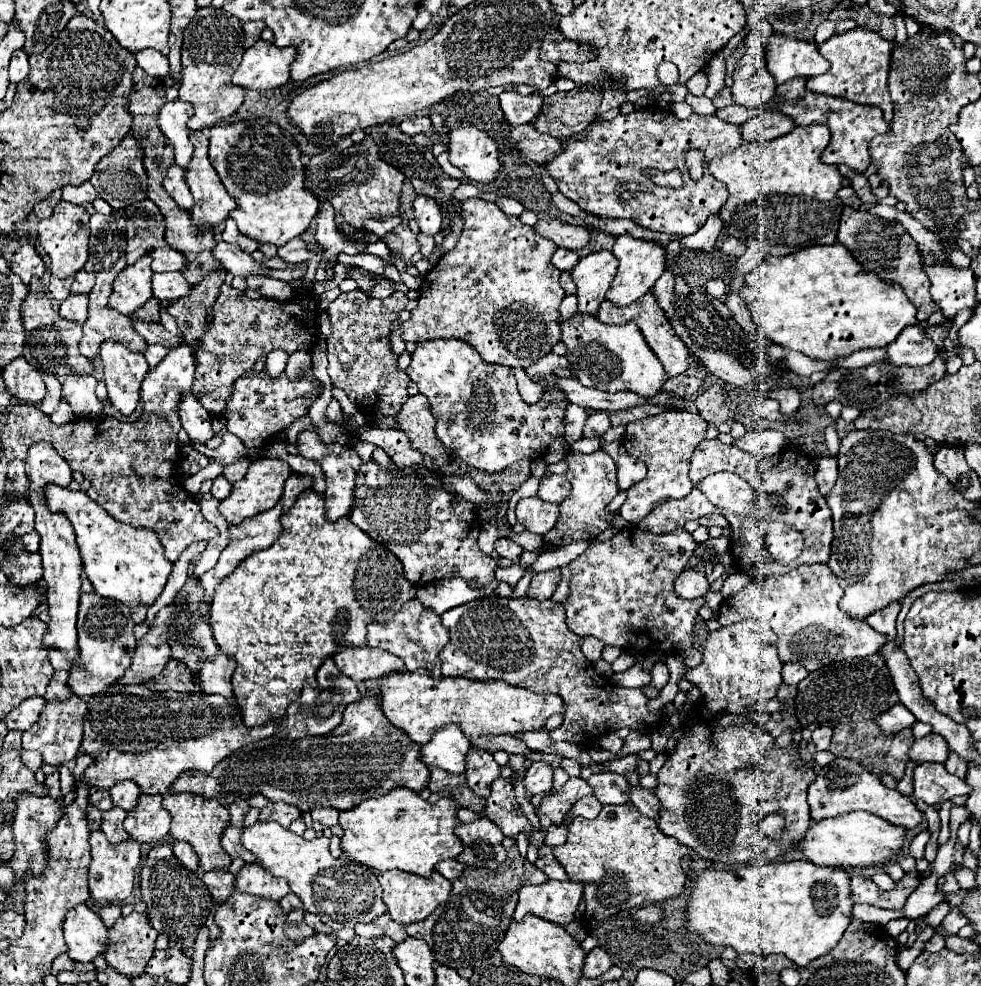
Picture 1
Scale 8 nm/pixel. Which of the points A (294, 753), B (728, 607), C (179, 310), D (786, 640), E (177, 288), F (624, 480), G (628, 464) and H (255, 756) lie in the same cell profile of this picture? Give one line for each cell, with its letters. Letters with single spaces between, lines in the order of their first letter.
A H
B D
C
E
F G

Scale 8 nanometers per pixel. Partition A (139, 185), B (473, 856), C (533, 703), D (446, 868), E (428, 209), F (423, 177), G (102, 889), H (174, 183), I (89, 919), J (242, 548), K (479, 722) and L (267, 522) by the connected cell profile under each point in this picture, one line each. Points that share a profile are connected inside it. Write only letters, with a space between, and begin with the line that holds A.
A
B
C K
D
E
F
G
H
I
J L

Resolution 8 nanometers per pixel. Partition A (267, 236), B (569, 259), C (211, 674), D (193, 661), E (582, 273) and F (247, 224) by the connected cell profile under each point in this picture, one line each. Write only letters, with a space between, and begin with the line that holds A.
A F
B
C
D
E

